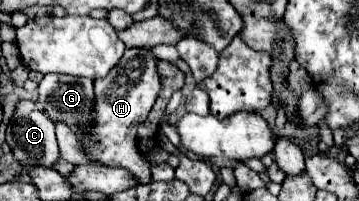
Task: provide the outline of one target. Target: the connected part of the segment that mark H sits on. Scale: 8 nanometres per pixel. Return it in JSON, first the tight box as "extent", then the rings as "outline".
{"extent":[83,49,161,183],"outline":[[[127,49],[119,65],[105,77],[95,81],[95,127],[83,137],[87,157],[111,167],[125,167],[141,183],[151,179],[151,163],[137,149],[137,127],[147,119],[157,93],[161,89],[161,77],[157,73],[157,57],[151,49]]]}

